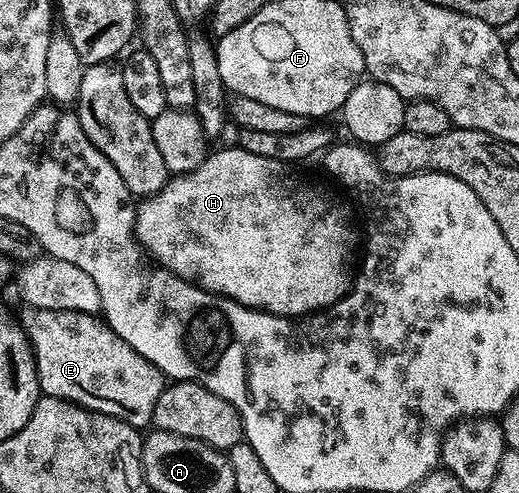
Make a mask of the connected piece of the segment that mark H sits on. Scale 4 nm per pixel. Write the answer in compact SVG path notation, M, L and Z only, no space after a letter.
M222 147L218 151L211 150L206 159L188 175L174 175L164 189L155 195L143 198L136 207L136 233L139 242L157 259L163 266L182 276L183 279L197 281L201 286L215 292L230 296L237 303L246 307L257 307L264 311L270 311L274 315L288 315L301 317L312 315L316 311L324 311L333 303L343 299L346 292L352 286L352 267L350 262L354 259L354 231L350 228L350 215L342 203L337 203L330 195L309 187L304 180L292 172L286 171L287 164L281 159L269 159L260 157L256 153L248 153L242 147Z

